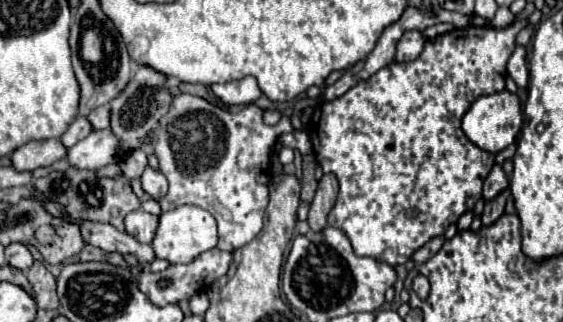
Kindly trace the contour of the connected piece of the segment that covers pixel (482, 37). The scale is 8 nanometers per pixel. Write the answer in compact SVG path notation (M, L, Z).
M523 18L519 22L513 22L513 24L505 26L505 28L493 28L493 26L481 26L481 28L467 26L467 28L461 28L461 30L455 28L449 34L425 40L425 48L423 48L423 52L419 54L417 60L407 62L407 64L393 62L393 64L381 68L369 80L359 82L355 88L345 92L341 98L335 98L331 102L323 102L313 110L311 122L307 126L307 134L309 134L311 144L313 144L315 158L317 158L319 166L323 168L325 174L335 174L337 180L339 180L339 196L337 196L337 202L335 202L335 206L333 206L333 210L329 214L327 224L333 226L333 228L339 228L341 232L345 232L345 236L349 238L349 242L353 246L353 252L357 256L369 256L369 258L387 262L389 266L405 264L413 256L415 250L419 250L431 238L443 236L445 230L451 224L457 224L459 218L465 212L473 210L473 206L481 200L483 182L485 182L487 174L491 172L491 168L495 164L495 156L485 152L485 150L481 152L481 148L477 148L473 142L469 142L469 138L461 130L461 118L463 118L463 112L467 112L467 108L473 104L475 98L479 98L483 94L505 90L505 78L507 78L507 68L505 66L507 66L507 60L509 60L511 52L515 50L515 38L517 38L519 30L523 30L525 26L527 26L527 18Z

